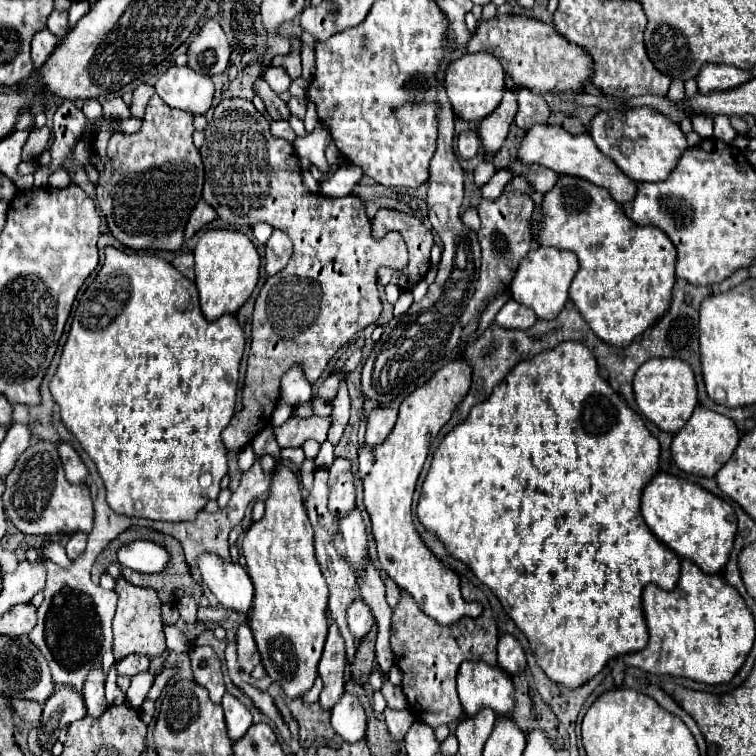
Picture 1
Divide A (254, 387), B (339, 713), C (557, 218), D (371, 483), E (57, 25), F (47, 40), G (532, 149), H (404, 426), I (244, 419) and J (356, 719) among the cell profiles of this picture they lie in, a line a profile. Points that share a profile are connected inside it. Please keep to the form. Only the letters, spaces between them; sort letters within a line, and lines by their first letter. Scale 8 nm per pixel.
A I
B J
C
D H
E
F
G

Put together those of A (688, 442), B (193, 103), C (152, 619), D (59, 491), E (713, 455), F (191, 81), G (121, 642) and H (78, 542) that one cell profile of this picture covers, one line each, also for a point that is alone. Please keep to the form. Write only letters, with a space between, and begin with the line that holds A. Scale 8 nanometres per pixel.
A E
B F
C G
D
H

